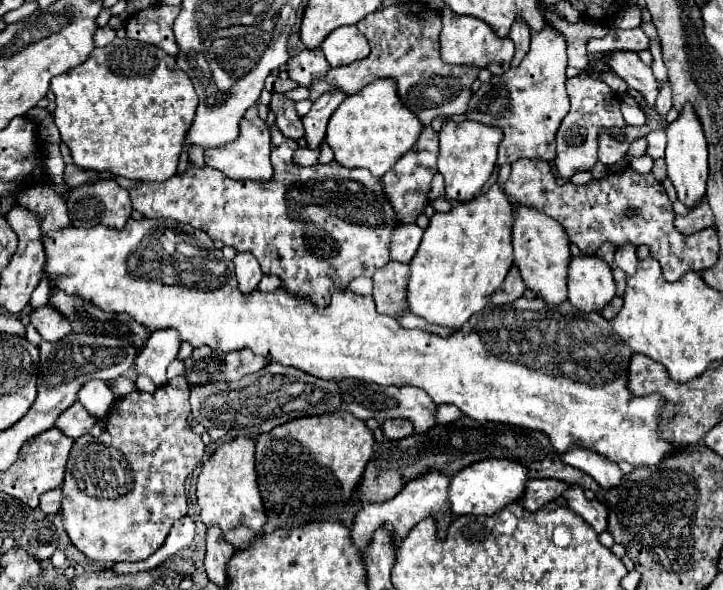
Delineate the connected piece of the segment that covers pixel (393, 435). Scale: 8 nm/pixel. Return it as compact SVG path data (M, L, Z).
M387 419L381 423L381 429L383 429L383 435L391 441L399 441L413 433L413 425L405 419Z

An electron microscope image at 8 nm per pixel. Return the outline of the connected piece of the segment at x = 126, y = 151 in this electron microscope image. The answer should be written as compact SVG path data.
M115 39L103 49L93 49L85 63L51 79L55 95L55 123L61 141L71 149L73 163L83 171L113 173L131 181L167 181L177 173L181 147L197 111L197 93L189 77L177 67L175 57L163 49L133 41Z

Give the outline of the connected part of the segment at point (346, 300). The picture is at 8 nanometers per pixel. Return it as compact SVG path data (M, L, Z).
M131 219L125 229L117 231L111 227L91 227L91 229L81 229L81 227L67 227L67 229L59 229L59 231L49 231L41 235L43 245L45 245L45 253L47 253L47 261L45 261L45 275L49 277L49 285L51 289L61 289L67 295L77 295L83 301L99 307L101 311L107 313L127 313L129 317L133 317L137 323L145 325L149 331L159 331L159 329L175 329L179 333L181 341L191 343L193 347L211 347L217 353L229 353L229 351L239 351L239 349L251 349L255 355L265 357L269 363L279 363L285 367L295 367L307 375L319 377L319 379L359 379L359 381L371 381L377 385L395 385L395 387L419 387L423 391L429 393L429 397L437 403L437 405L457 405L467 417L477 419L481 423L493 421L493 423L505 423L505 425L515 425L515 427L523 427L523 429L535 429L535 431L543 431L549 439L551 445L563 453L571 447L571 443L577 443L579 447L589 447L591 451L597 451L609 459L617 461L627 461L633 467L639 465L647 465L647 467L655 467L657 463L661 463L661 459L665 459L665 455L671 455L673 451L677 451L677 445L665 443L663 439L659 439L657 431L659 431L659 413L661 413L661 397L659 395L647 395L647 397L635 397L631 395L631 391L627 389L627 369L629 369L629 359L633 355L633 351L629 351L629 347L625 347L625 343L621 343L621 339L617 339L611 323L607 319L603 319L599 313L583 313L579 309L575 309L569 301L563 301L559 305L549 305L543 299L517 299L509 305L487 305L483 311L479 311L477 315L473 315L473 319L469 319L469 323L465 323L465 327L461 327L457 333L449 335L449 337L439 337L435 333L423 331L423 329L403 329L393 317L383 315L375 309L373 297L365 297L365 295L357 295L351 289L343 289L333 293L333 299L329 301L327 307L317 307L311 299L299 297L289 293L287 289L279 289L273 293L265 293L265 291L251 291L251 293L241 293L237 287L237 277L235 277L235 267L233 263L225 257L221 257L221 251L217 251L213 247L213 241L199 229L193 229L191 225L183 225L177 221L167 221L167 219L141 219L135 221Z

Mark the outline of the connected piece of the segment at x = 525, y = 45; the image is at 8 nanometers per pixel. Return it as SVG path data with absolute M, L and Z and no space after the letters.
M515 23L509 37L515 43L515 57L511 61L511 67L517 67L521 63L521 59L525 57L525 53L529 51L529 43L531 43L529 27L525 27L525 23Z

